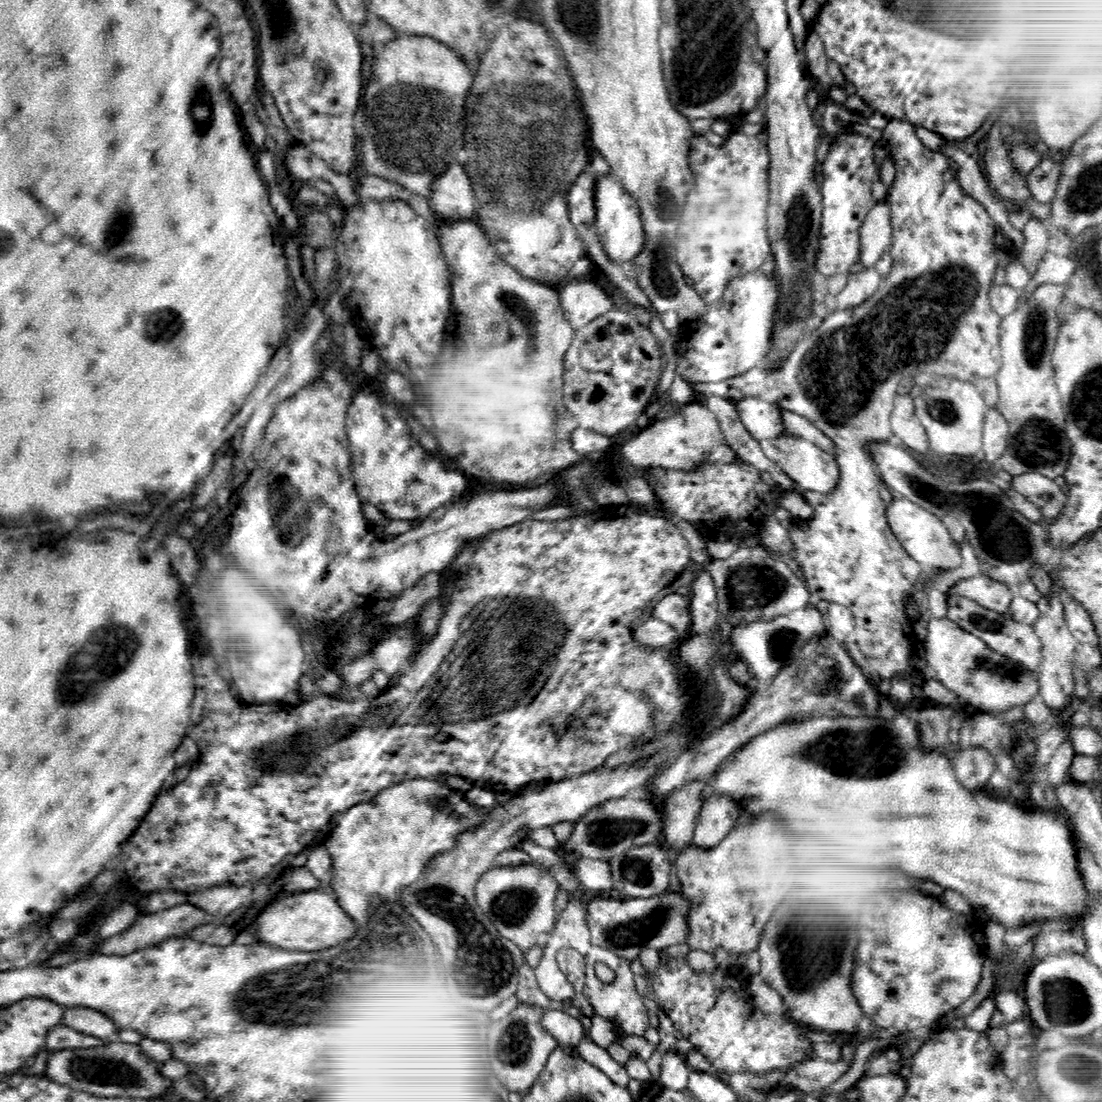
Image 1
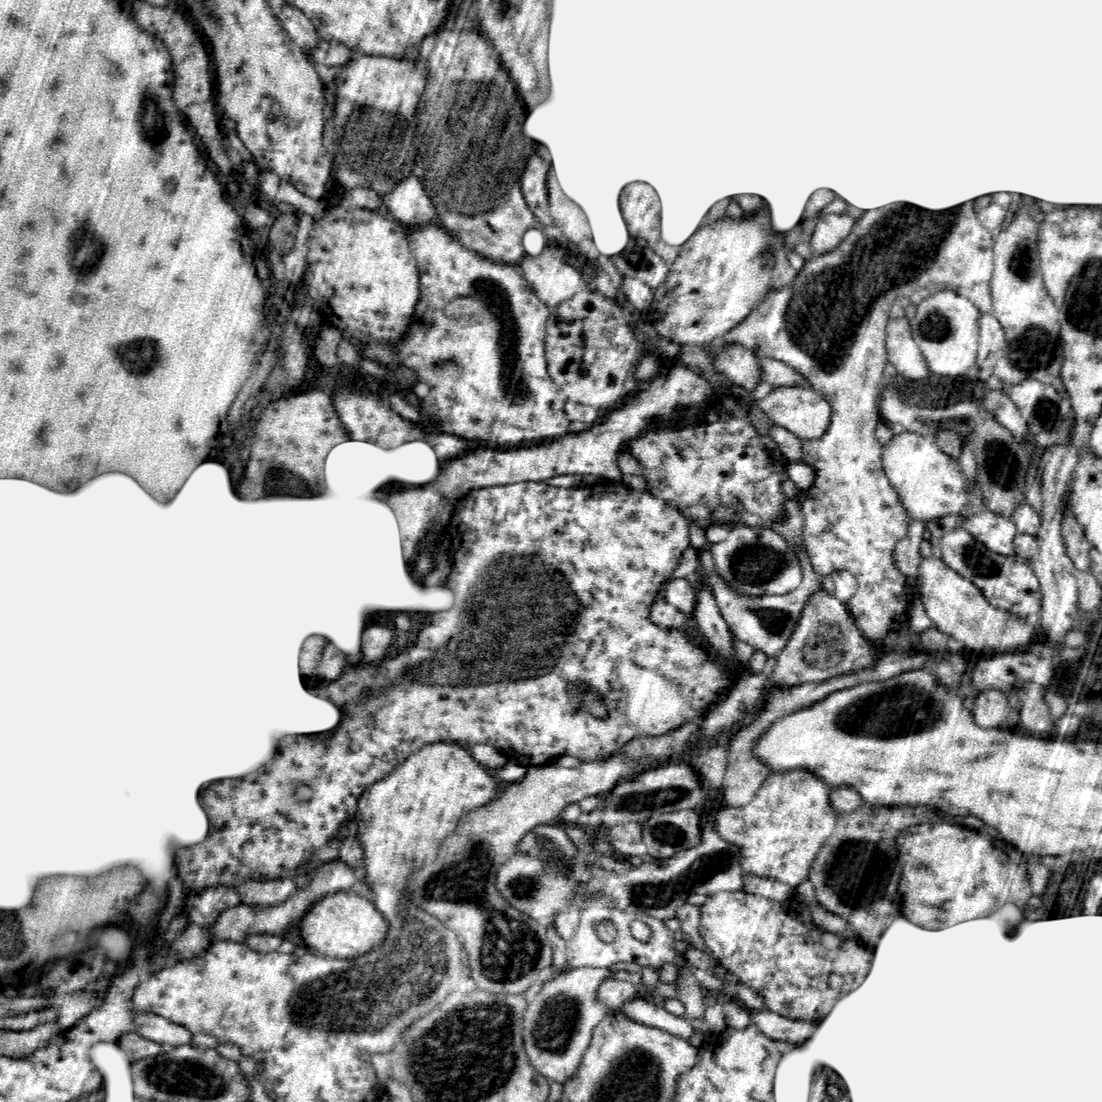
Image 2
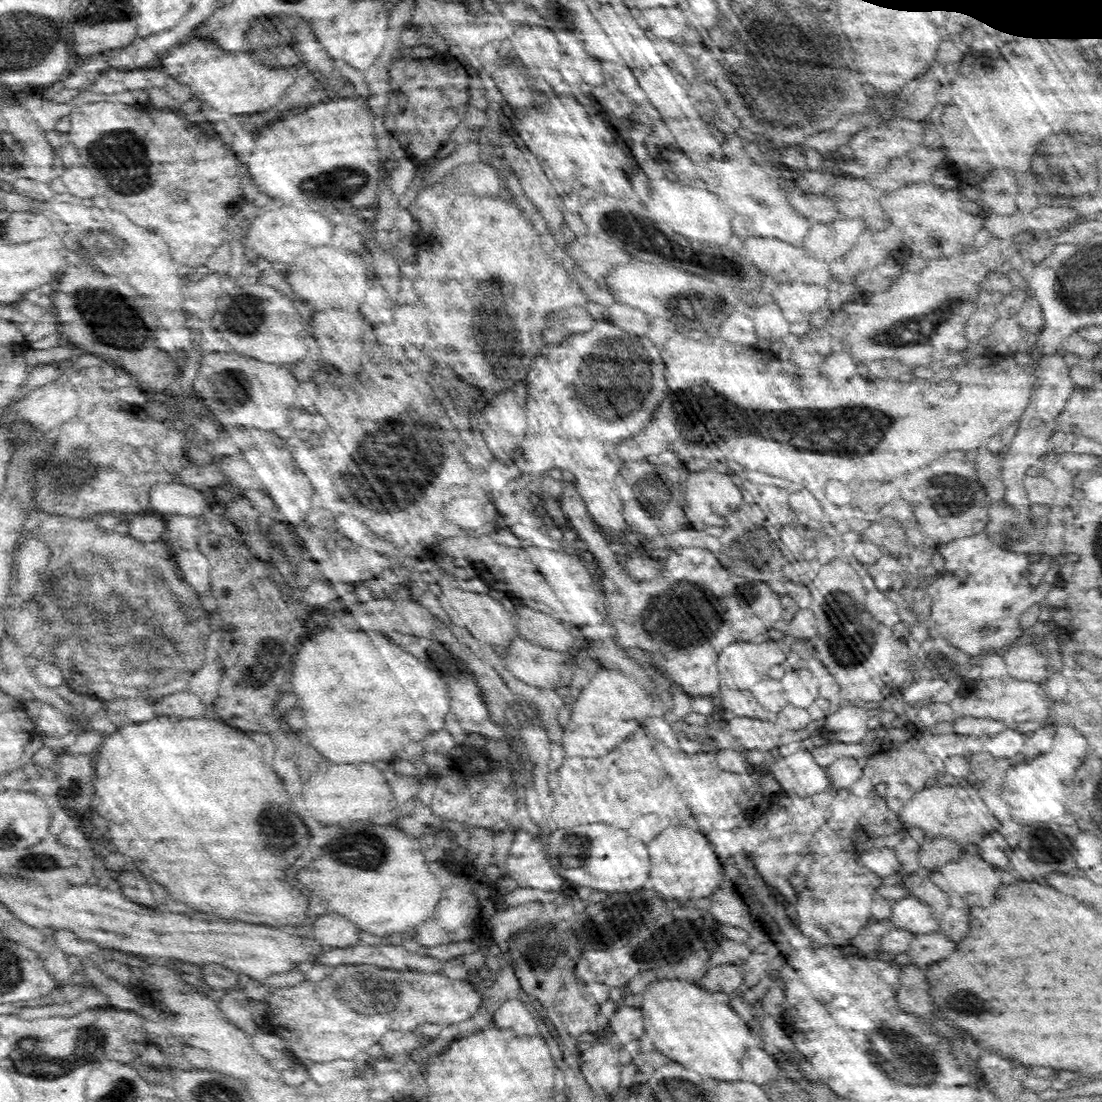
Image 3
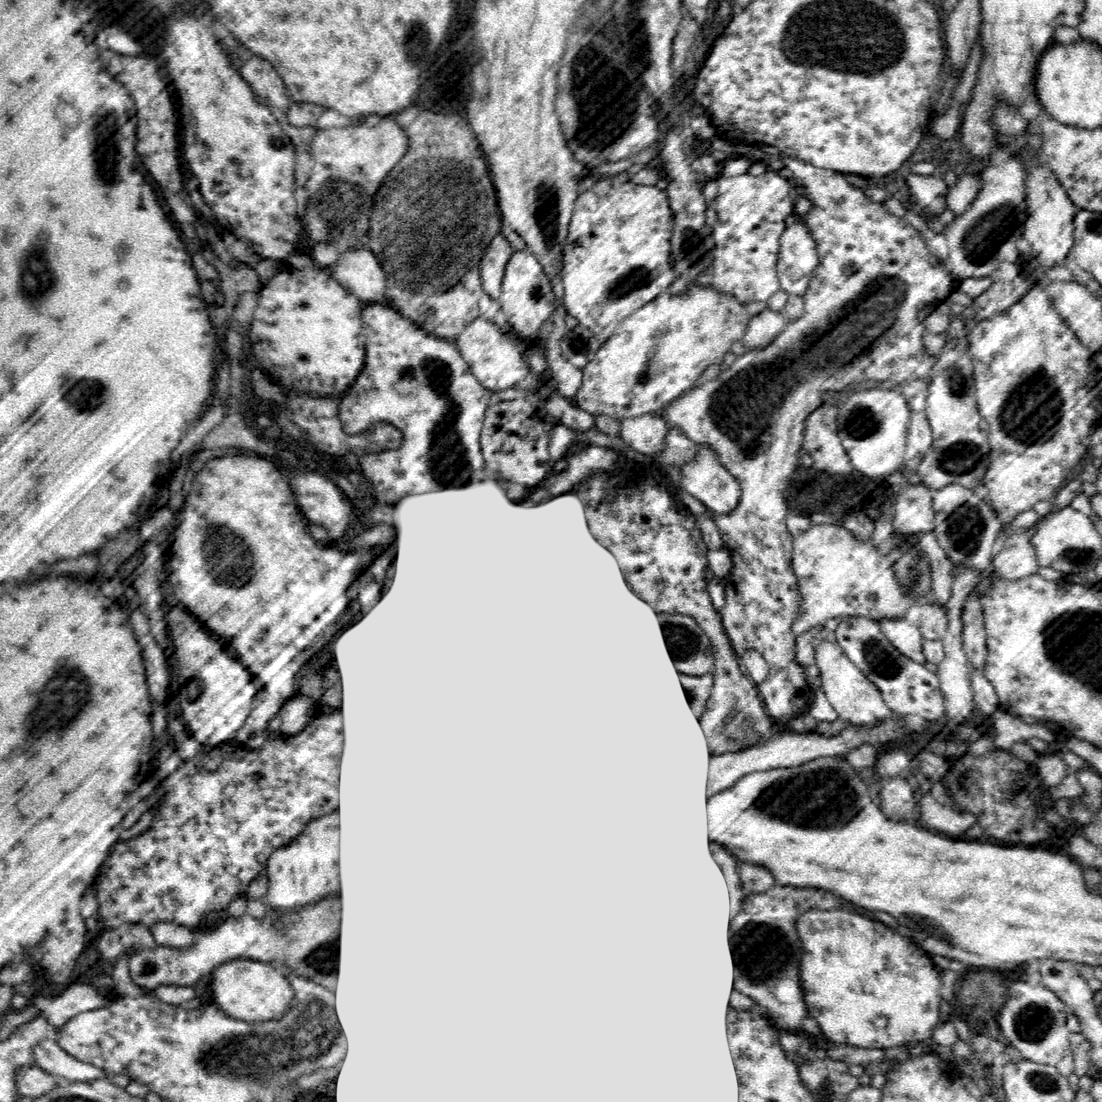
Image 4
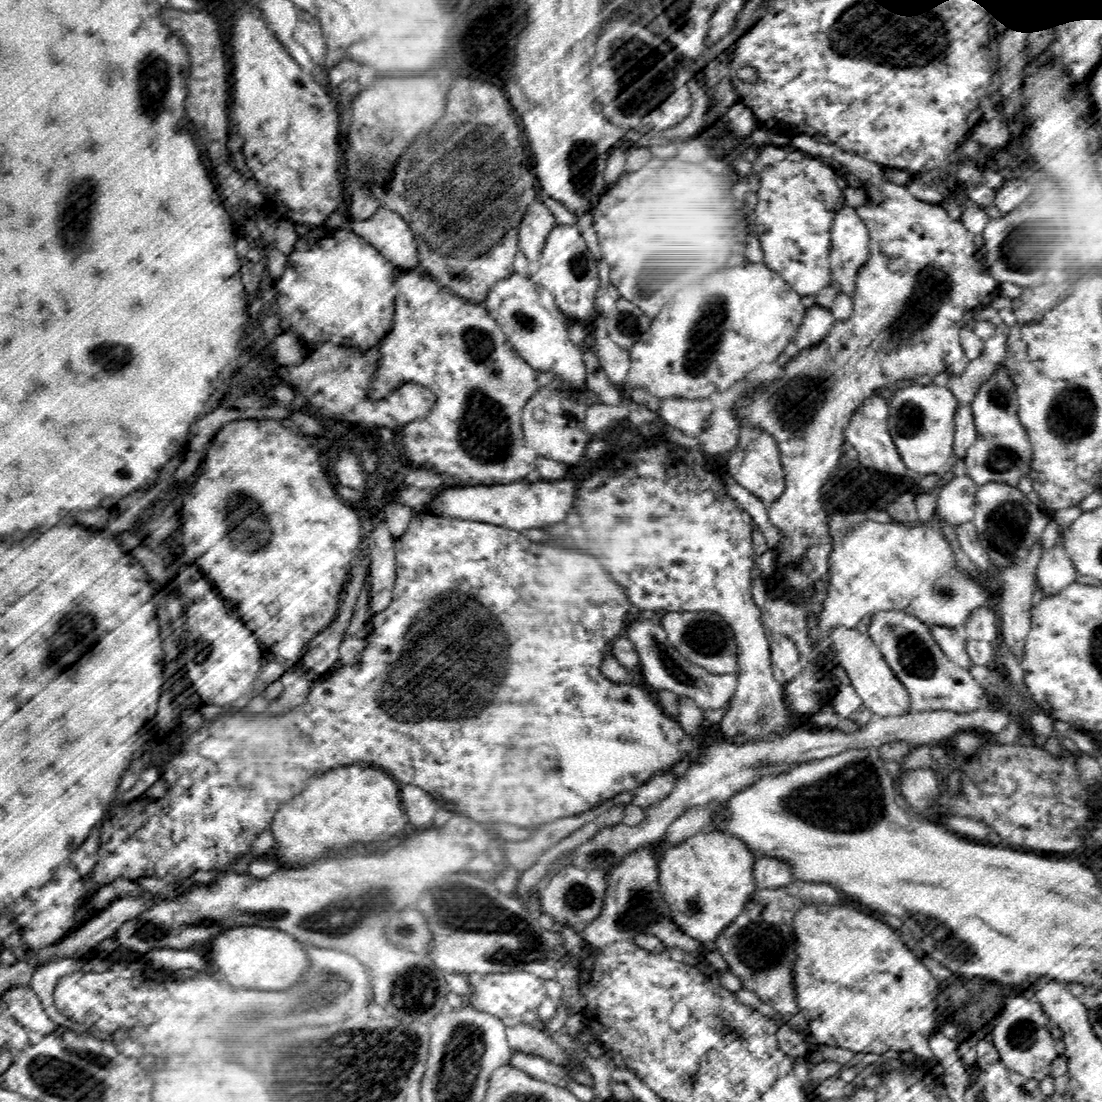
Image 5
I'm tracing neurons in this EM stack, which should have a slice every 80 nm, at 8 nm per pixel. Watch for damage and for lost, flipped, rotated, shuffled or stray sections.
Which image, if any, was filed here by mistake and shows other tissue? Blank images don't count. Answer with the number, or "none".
3

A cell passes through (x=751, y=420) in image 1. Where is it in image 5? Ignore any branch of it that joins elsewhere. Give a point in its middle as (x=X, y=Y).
(x=690, y=417)

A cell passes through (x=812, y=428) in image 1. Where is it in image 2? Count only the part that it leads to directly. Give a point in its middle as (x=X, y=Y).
(x=776, y=374)

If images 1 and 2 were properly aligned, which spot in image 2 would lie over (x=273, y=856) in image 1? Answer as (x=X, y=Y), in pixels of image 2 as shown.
(x=312, y=849)

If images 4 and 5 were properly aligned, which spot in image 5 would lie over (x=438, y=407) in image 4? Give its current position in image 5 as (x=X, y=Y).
(x=476, y=374)

